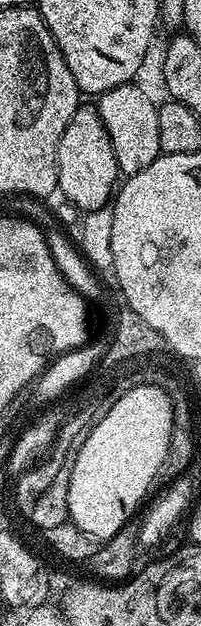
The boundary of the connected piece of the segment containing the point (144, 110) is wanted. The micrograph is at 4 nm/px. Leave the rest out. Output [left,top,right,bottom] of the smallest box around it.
[95,83,162,177]

